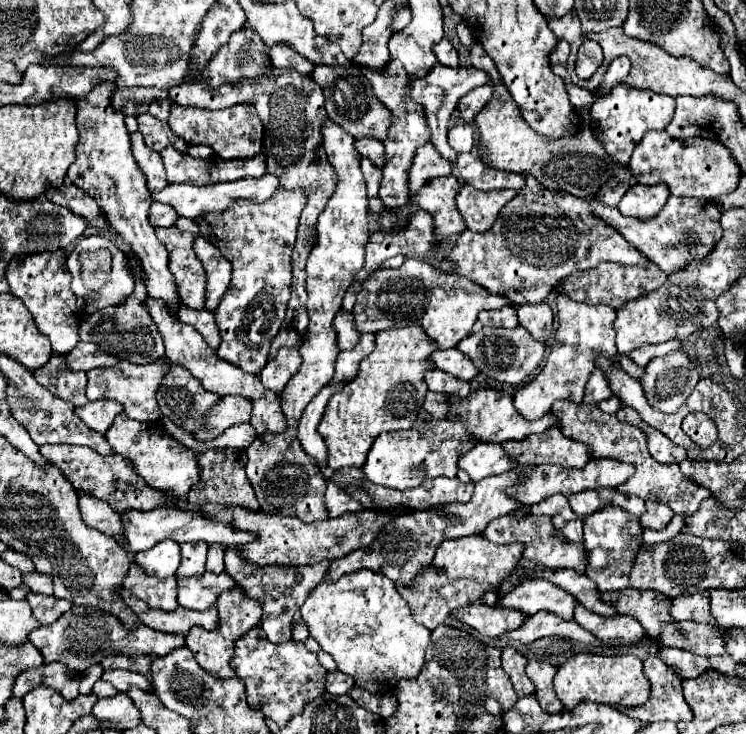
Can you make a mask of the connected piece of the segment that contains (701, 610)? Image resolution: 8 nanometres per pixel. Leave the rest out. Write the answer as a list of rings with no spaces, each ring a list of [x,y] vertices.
[[[708,591],[694,593],[694,595],[680,595],[680,597],[672,599],[670,615],[674,619],[692,619],[692,621],[698,621],[698,623],[716,625],[716,621],[710,615],[708,601],[710,601],[708,599]]]

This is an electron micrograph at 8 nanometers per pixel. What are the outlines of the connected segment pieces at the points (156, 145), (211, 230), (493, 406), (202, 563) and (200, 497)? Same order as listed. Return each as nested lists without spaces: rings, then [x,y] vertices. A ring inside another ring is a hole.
[[[150,113],[138,115],[138,131],[144,137],[144,143],[148,147],[152,147],[154,151],[162,151],[164,147],[176,147],[178,151],[188,151],[188,143],[184,143],[184,139],[180,139],[166,121],[160,121],[156,117],[152,117]]]
[[[278,189],[264,203],[238,201],[228,211],[202,215],[198,221],[200,235],[210,239],[222,255],[230,257],[232,283],[220,305],[216,307],[216,323],[222,343],[216,355],[246,373],[256,373],[266,365],[272,337],[278,333],[286,303],[290,299],[290,253],[296,241],[296,227],[306,205],[304,193]]]
[[[476,389],[472,391],[466,399],[460,397],[450,397],[446,399],[448,403],[448,419],[452,421],[462,421],[464,427],[468,429],[468,433],[472,433],[474,437],[486,441],[486,443],[502,443],[502,441],[524,441],[528,435],[532,433],[540,433],[546,431],[548,427],[556,425],[556,417],[552,413],[544,415],[538,421],[526,421],[520,413],[516,413],[514,405],[512,405],[512,397],[504,391],[494,391],[494,389]]]
[[[204,541],[184,543],[182,545],[182,563],[176,571],[176,579],[204,575],[206,573],[206,555],[208,555],[208,543],[204,543]]]
[[[210,449],[198,459],[198,467],[202,467],[200,481],[190,489],[188,503],[222,503],[222,505],[240,505],[250,511],[260,511],[254,489],[244,471],[246,453],[242,449]]]

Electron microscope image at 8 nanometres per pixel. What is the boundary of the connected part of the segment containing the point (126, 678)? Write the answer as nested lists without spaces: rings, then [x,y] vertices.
[[[118,669],[104,672],[101,678],[112,683],[119,692],[125,693],[132,685],[130,674],[130,671]]]

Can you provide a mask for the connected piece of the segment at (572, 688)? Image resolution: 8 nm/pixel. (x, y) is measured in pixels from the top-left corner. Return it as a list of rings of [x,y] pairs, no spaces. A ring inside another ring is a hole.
[[[580,653],[568,659],[554,677],[554,691],[566,709],[576,707],[576,703],[594,701],[606,705],[636,707],[648,699],[650,681],[642,673],[642,661],[636,655],[590,655]]]

